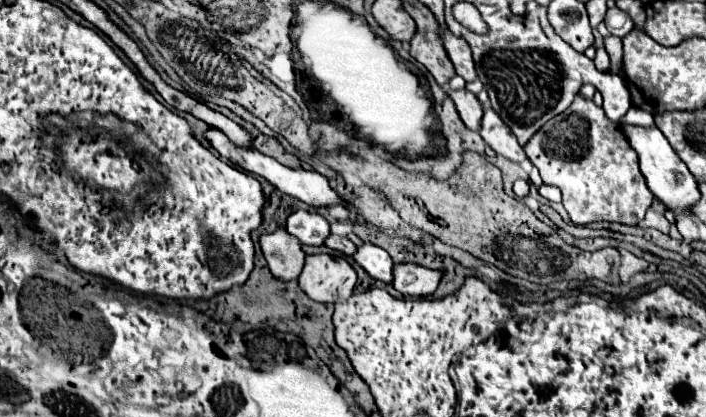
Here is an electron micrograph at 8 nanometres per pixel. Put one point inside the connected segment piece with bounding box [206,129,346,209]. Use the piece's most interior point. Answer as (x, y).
(308, 186)

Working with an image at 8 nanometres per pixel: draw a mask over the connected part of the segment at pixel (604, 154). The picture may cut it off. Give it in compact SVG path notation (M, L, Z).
M576 95L570 109L556 115L538 133L534 133L532 139L526 143L524 151L538 167L542 181L546 185L556 185L562 191L562 203L574 225L586 225L594 221L638 225L644 219L646 209L652 205L654 195L648 189L644 175L640 173L638 153L630 147L620 125L610 123L602 107L596 107L594 101L584 99L582 95Z

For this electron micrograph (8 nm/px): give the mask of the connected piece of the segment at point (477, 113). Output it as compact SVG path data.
M450 89L448 95L454 99L456 109L462 121L466 123L466 127L470 127L472 131L478 131L478 123L482 123L482 103L478 101L478 97L466 89L460 89L460 91Z

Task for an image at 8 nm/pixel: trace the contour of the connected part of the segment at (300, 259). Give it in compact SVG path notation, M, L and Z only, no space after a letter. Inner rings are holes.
M278 229L274 233L262 235L260 247L268 261L270 273L276 279L280 281L298 279L304 265L304 253L298 239L294 239L286 229Z

